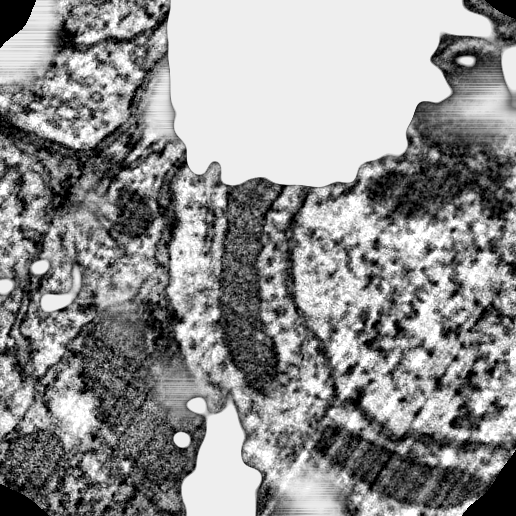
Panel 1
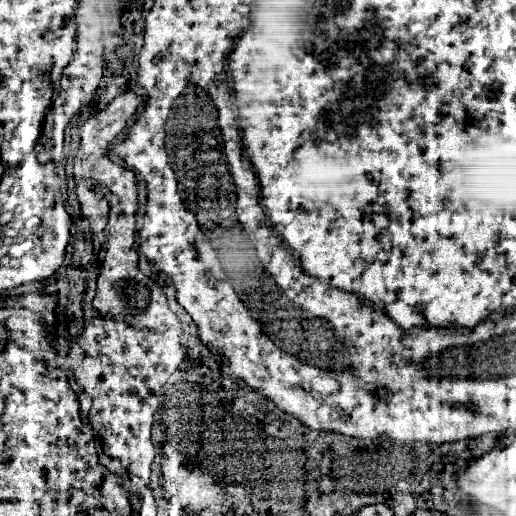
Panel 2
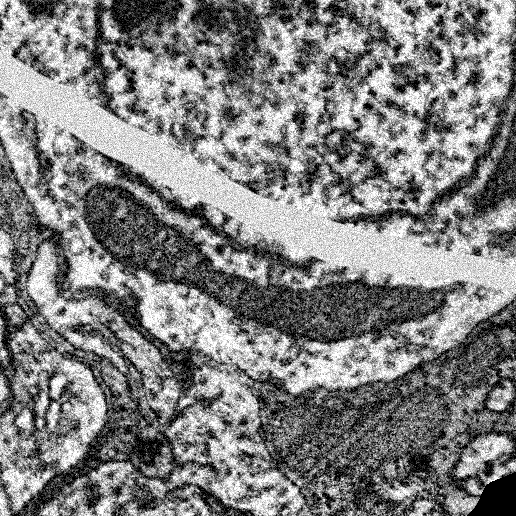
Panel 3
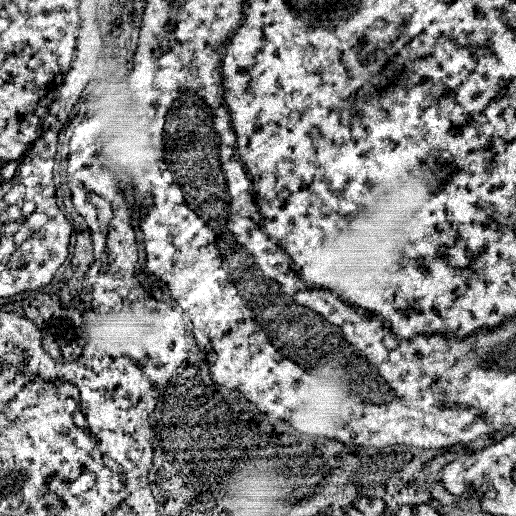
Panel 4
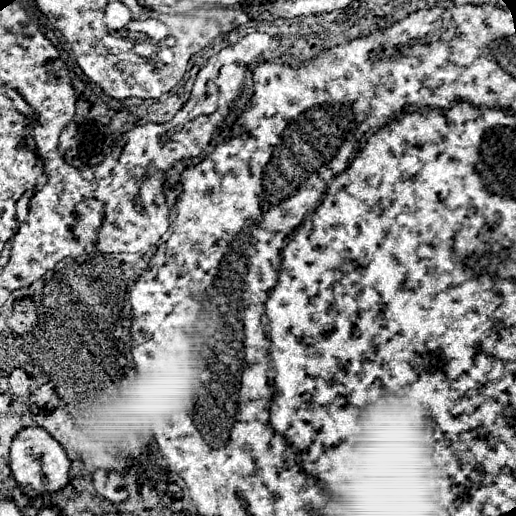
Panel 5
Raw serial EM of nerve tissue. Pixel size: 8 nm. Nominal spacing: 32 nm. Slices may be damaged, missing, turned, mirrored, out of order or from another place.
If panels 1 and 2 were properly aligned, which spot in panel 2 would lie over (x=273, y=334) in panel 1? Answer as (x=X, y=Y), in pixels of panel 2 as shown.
(x=314, y=312)

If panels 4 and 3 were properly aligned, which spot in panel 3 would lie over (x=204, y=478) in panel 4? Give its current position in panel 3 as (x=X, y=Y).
(x=352, y=473)

